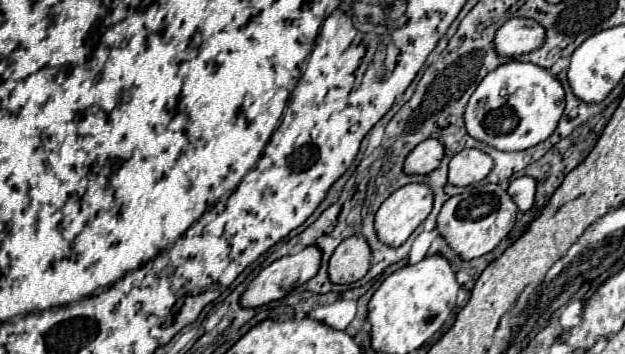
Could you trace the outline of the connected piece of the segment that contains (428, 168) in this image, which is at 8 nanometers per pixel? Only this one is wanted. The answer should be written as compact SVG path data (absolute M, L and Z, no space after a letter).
M437 138L423 140L405 160L407 174L429 174L433 172L445 156L445 146Z

